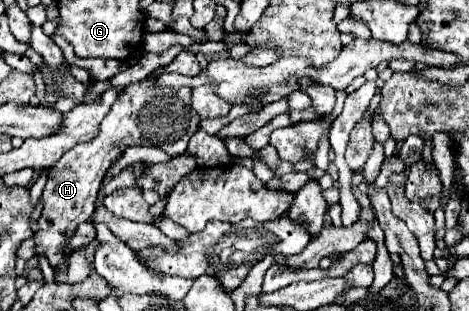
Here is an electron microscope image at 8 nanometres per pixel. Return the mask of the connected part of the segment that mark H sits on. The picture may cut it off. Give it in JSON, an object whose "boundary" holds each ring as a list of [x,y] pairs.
{"boundary":[[[149,74],[145,80],[125,86],[109,114],[103,118],[97,138],[77,144],[65,152],[53,168],[47,170],[39,232],[33,238],[37,242],[37,254],[45,254],[53,268],[67,272],[67,258],[71,250],[65,248],[65,244],[77,226],[93,216],[95,200],[105,172],[127,146],[157,146],[169,156],[181,156],[187,150],[189,138],[199,130],[199,114],[189,114],[191,98],[157,98],[165,94],[173,96],[173,90],[159,88],[155,80],[157,78]]]}

